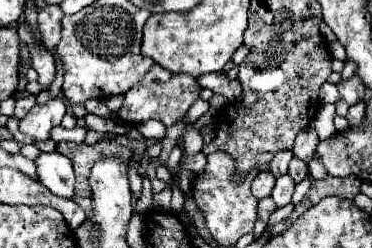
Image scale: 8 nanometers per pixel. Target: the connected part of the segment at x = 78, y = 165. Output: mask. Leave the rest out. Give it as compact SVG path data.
M104 141L104 143L96 143L96 145L86 145L86 143L58 143L58 149L62 155L68 155L74 163L74 171L76 171L76 197L90 197L90 185L88 185L88 177L90 177L90 169L94 165L94 161L108 157L108 155L128 155L132 153L130 147L122 147L114 141Z

